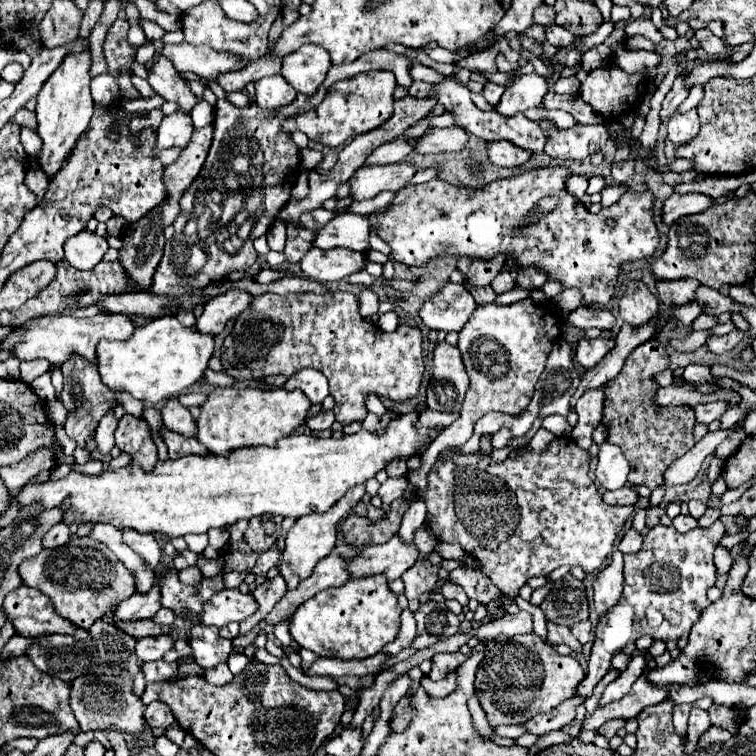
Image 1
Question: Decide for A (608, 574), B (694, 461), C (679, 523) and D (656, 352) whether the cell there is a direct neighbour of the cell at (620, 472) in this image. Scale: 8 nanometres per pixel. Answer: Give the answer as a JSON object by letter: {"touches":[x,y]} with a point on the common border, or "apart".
{"A":"apart","B":"apart","C":"apart","D":{"touches":[623,454]}}

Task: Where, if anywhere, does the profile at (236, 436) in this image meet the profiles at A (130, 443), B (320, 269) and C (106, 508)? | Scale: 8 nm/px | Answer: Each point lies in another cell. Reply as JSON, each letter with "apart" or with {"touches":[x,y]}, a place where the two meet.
{"A":"apart","B":"apart","C":{"touches":[251,446]}}

